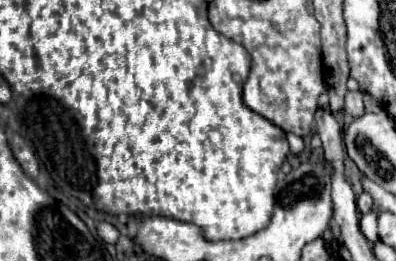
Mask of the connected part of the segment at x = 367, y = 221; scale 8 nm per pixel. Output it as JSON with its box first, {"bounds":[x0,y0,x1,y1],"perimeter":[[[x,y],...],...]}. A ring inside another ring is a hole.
{"bounds":[360,211,378,241],"perimeter":[[[370,211],[368,215],[362,215],[360,217],[360,229],[362,229],[362,233],[364,233],[364,237],[368,239],[368,241],[378,241],[378,231],[376,231],[376,213],[374,211]]]}

